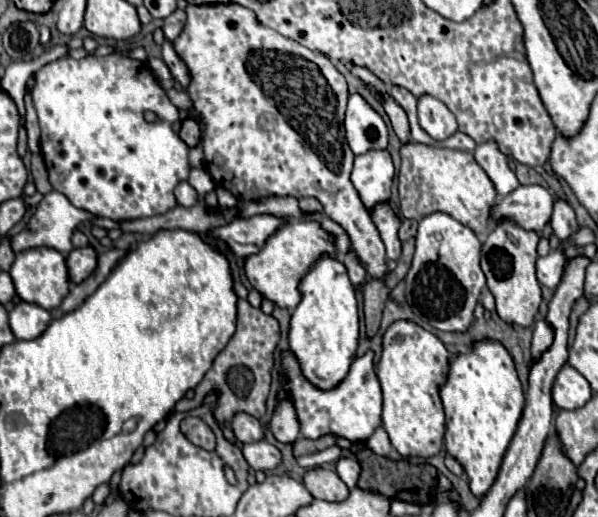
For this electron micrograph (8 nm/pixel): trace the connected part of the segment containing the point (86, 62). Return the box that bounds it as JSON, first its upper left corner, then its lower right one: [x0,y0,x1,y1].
[32,52,190,222]

